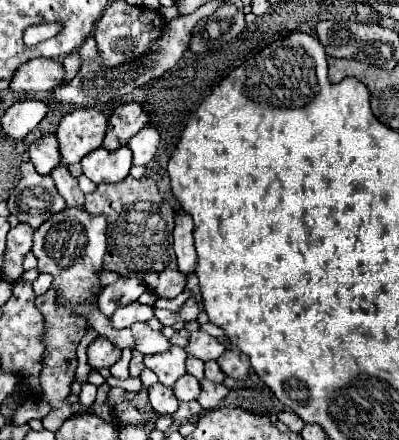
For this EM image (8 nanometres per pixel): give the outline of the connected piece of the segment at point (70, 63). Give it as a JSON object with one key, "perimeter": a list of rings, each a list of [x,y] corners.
{"perimeter":[[[72,53],[65,60],[63,60],[63,66],[65,66],[65,72],[67,72],[67,76],[65,76],[65,82],[69,82],[69,80],[73,80],[73,76],[79,72],[81,68],[81,59],[79,54]]]}

